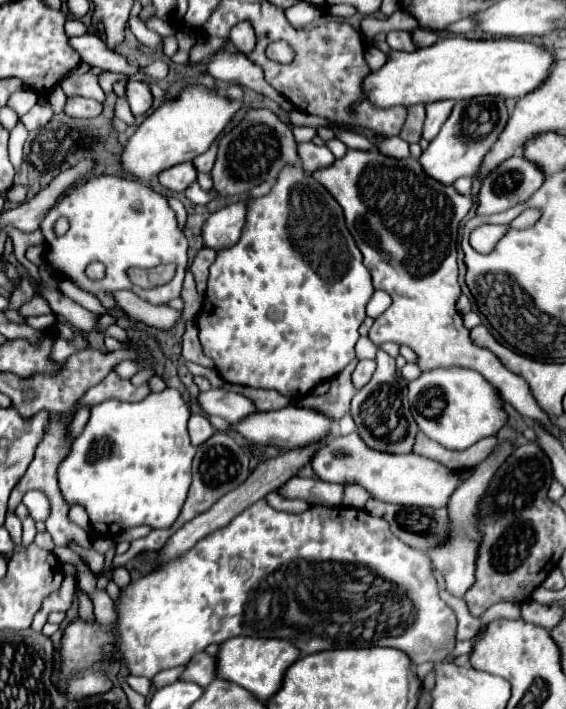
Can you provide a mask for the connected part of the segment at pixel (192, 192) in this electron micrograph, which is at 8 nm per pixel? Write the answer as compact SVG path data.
M195 181L195 183L185 191L185 195L187 195L187 199L191 199L195 205L207 205L211 199L215 199L215 197L217 197L217 193L215 193L215 191L205 193L205 191L199 187L199 183L197 183L197 181Z

